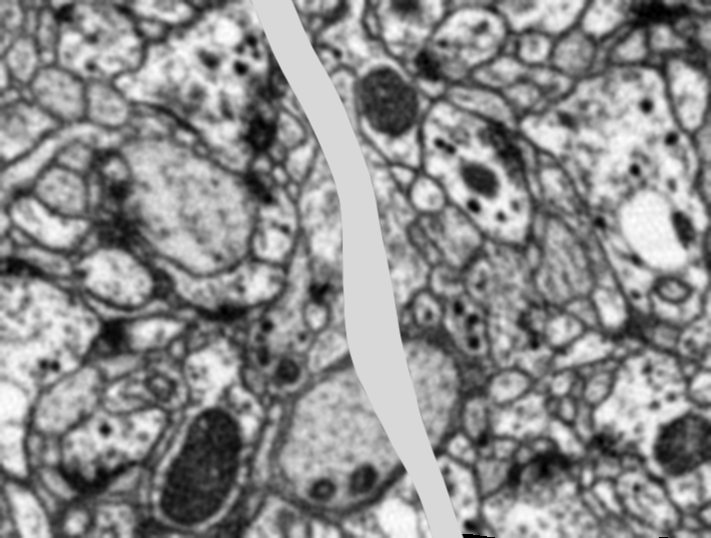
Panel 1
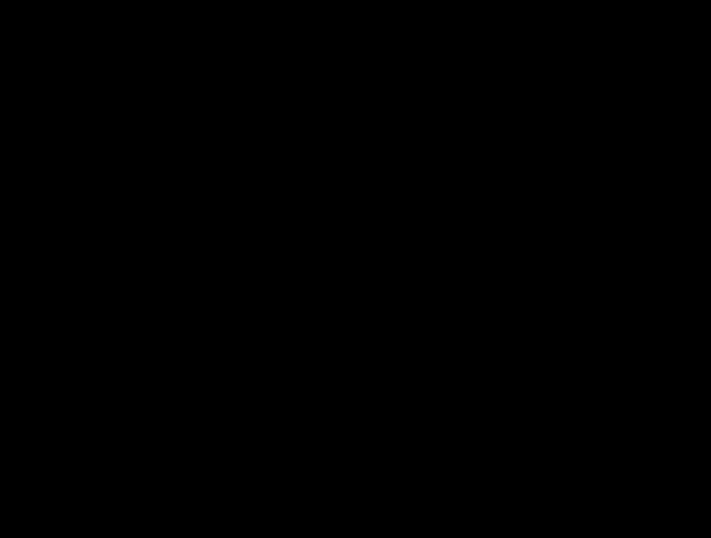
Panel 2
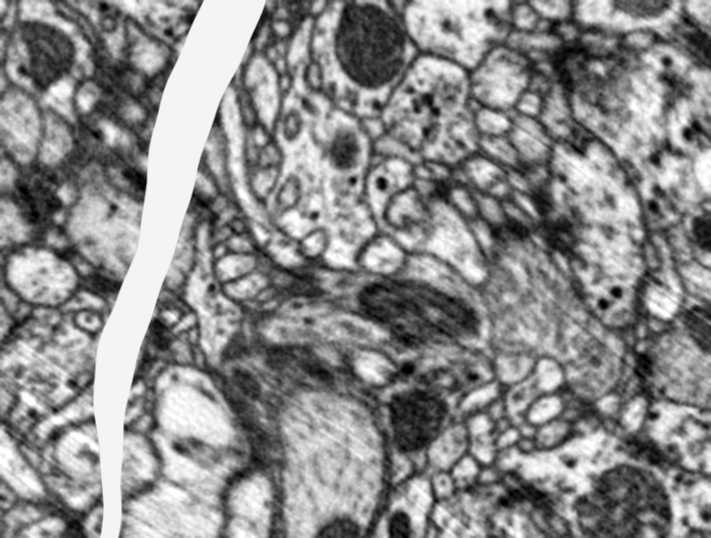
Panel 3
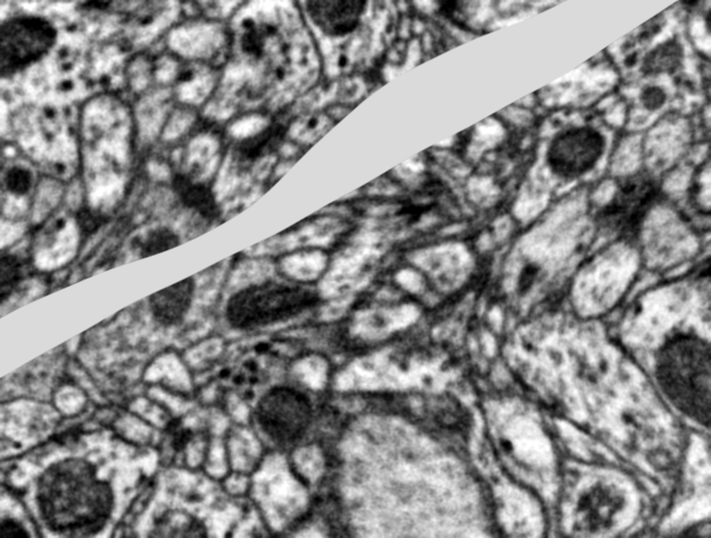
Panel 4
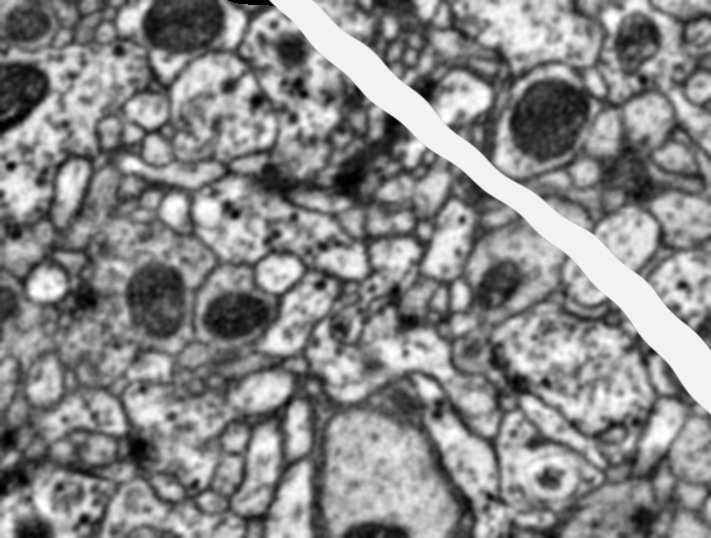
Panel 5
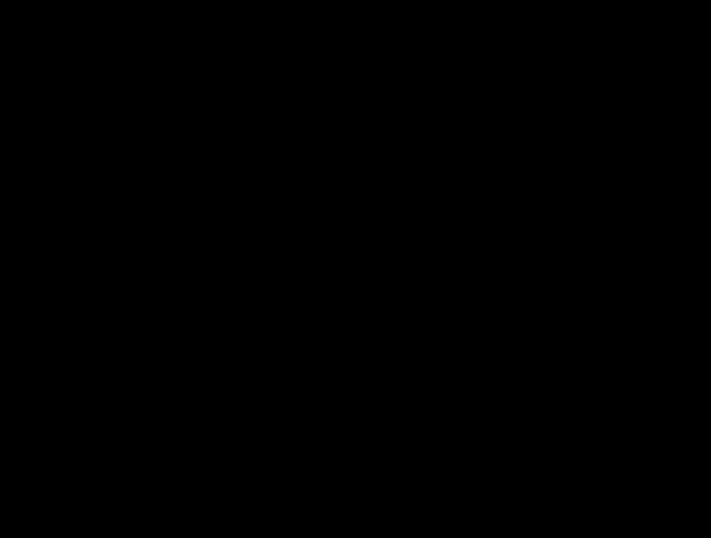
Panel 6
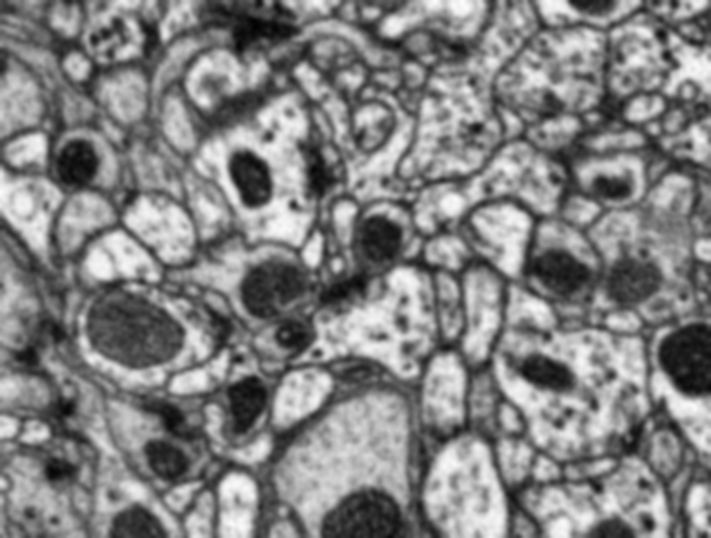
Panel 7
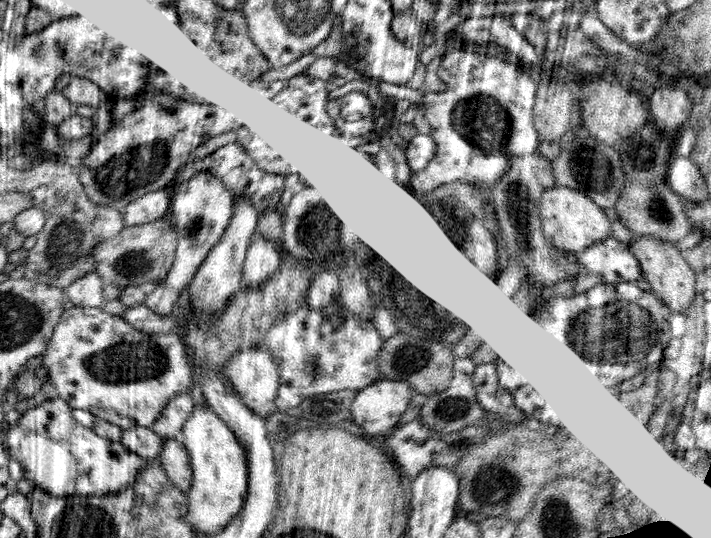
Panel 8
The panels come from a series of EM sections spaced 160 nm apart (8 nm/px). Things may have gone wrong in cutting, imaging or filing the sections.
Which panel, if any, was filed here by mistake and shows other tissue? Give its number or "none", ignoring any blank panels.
none

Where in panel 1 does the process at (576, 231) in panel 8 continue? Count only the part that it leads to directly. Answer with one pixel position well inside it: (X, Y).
(116, 276)

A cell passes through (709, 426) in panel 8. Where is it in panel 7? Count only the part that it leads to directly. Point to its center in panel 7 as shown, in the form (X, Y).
(2, 426)

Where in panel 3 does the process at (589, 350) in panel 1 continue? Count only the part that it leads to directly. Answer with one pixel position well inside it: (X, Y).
(545, 409)

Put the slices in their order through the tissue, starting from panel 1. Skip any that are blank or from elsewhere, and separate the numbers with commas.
1, 3, 4, 5, 7, 8

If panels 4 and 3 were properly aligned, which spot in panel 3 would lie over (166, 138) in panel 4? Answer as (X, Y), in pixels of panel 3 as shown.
(526, 177)

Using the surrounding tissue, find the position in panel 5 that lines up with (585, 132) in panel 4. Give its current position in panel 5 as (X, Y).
(555, 101)

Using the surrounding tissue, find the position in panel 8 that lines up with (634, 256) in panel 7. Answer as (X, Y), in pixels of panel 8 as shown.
(94, 240)

